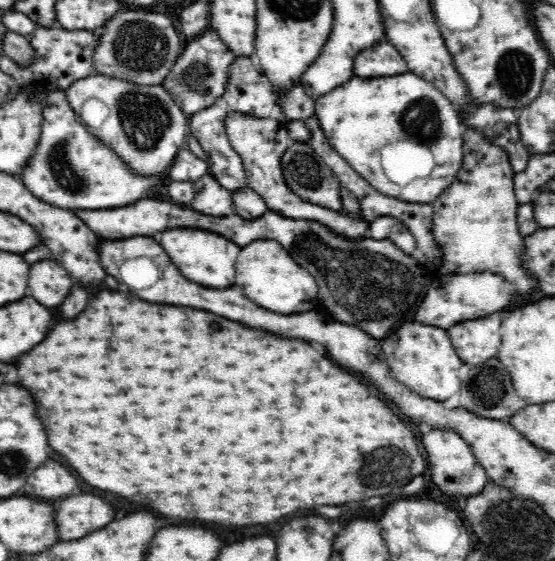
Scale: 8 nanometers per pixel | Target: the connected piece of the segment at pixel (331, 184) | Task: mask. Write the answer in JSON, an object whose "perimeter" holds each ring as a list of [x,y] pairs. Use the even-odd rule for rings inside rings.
{"perimeter":[[[292,142],[288,151],[283,155],[281,165],[286,183],[288,183],[292,192],[302,200],[335,212],[343,210],[342,200],[340,199],[342,184],[308,143]]]}

